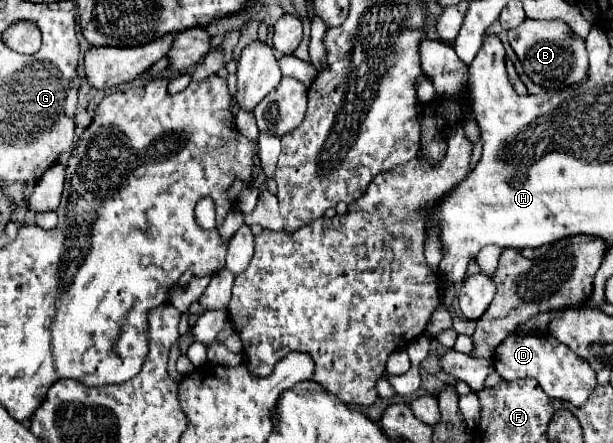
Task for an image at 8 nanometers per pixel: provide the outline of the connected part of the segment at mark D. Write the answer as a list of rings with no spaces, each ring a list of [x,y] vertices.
[[[513,333],[513,335],[509,335],[495,349],[493,363],[495,363],[495,371],[505,381],[517,381],[517,379],[525,379],[525,377],[537,379],[549,397],[571,401],[575,407],[581,407],[597,385],[595,371],[589,367],[589,363],[579,359],[569,347],[565,347],[563,343],[559,343],[557,339],[553,339],[547,333],[537,333],[537,335]]]

